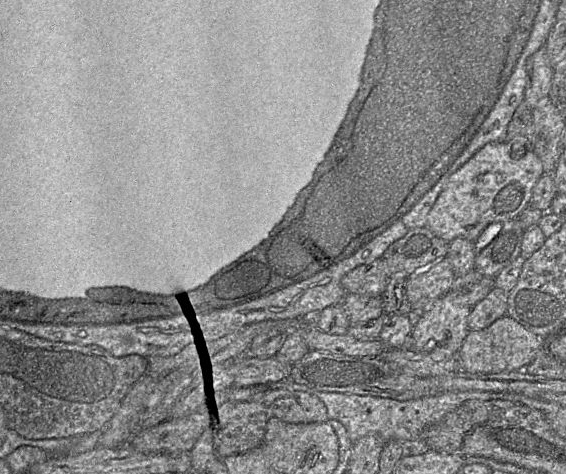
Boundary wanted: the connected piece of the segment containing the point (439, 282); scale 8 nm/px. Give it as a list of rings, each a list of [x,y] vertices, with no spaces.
[[[446,257],[410,275],[406,294],[415,315],[448,293],[454,280],[455,273]]]

